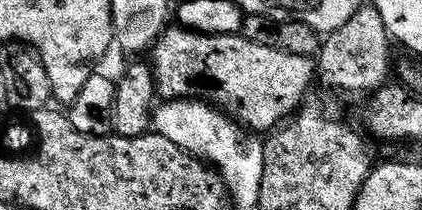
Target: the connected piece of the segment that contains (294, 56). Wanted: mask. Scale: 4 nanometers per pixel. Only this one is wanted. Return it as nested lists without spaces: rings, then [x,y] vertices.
[[[180,25],[166,26],[152,43],[151,70],[155,87],[162,96],[184,99],[197,93],[200,87],[209,86],[208,98],[231,119],[242,127],[256,133],[269,133],[278,125],[284,124],[302,106],[301,98],[309,91],[309,82],[315,79],[315,63],[312,58],[301,55],[300,50],[284,51],[271,45],[259,45],[240,33],[235,35],[212,35],[188,31]]]

